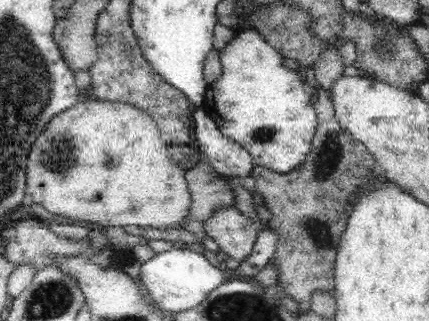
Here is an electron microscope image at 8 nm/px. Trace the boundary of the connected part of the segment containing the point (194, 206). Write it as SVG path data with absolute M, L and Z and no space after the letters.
M201 156L199 163L184 173L187 181L191 206L188 215L175 227L183 227L191 221L207 223L213 213L219 209L235 208L235 186L239 183L231 177L221 176L212 167L208 166L205 157Z

